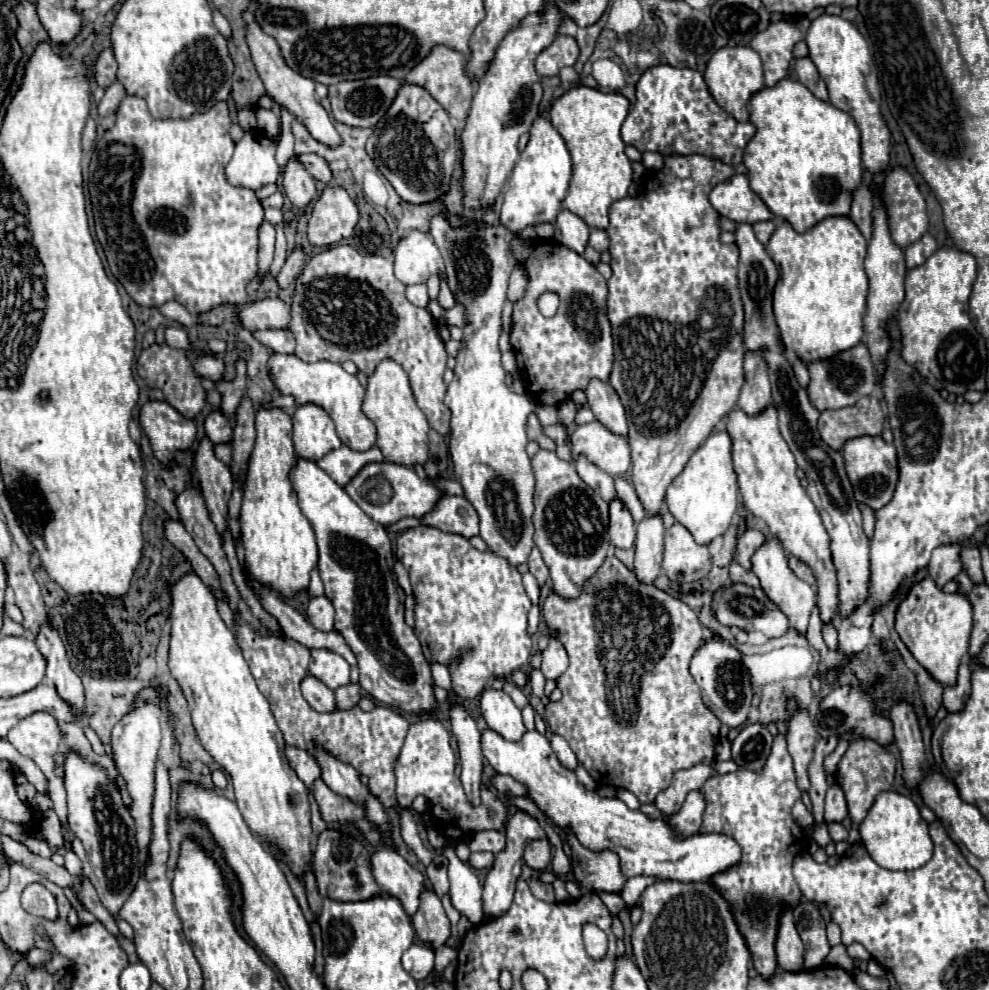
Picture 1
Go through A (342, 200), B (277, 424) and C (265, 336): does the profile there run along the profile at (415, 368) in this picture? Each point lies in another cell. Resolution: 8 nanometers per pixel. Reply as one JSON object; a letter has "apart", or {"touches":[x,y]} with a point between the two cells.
{"A":{"touches":[331,245]},"B":"apart","C":{"touches":[294,338]}}

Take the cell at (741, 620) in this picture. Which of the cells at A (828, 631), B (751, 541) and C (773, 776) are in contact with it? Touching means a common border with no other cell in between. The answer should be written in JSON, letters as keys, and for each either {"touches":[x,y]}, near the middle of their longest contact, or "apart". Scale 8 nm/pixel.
{"A":"apart","B":"apart","C":"apart"}

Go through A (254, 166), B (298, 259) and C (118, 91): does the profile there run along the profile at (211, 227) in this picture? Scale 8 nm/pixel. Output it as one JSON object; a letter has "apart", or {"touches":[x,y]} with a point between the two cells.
{"A":{"touches":[227,176]},"B":"apart","C":{"touches":[118,105]}}

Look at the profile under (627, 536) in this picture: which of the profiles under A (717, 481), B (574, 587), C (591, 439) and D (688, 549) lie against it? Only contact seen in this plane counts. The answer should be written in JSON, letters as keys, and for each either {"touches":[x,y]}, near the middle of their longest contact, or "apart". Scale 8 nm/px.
{"A":"apart","B":{"touches":[608,525]},"C":"apart","D":"apart"}

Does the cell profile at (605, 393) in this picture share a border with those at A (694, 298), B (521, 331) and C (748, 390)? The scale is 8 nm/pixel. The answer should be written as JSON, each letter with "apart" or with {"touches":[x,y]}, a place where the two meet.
{"A":{"touches":[621,405]},"B":{"touches":[595,377]},"C":"apart"}

